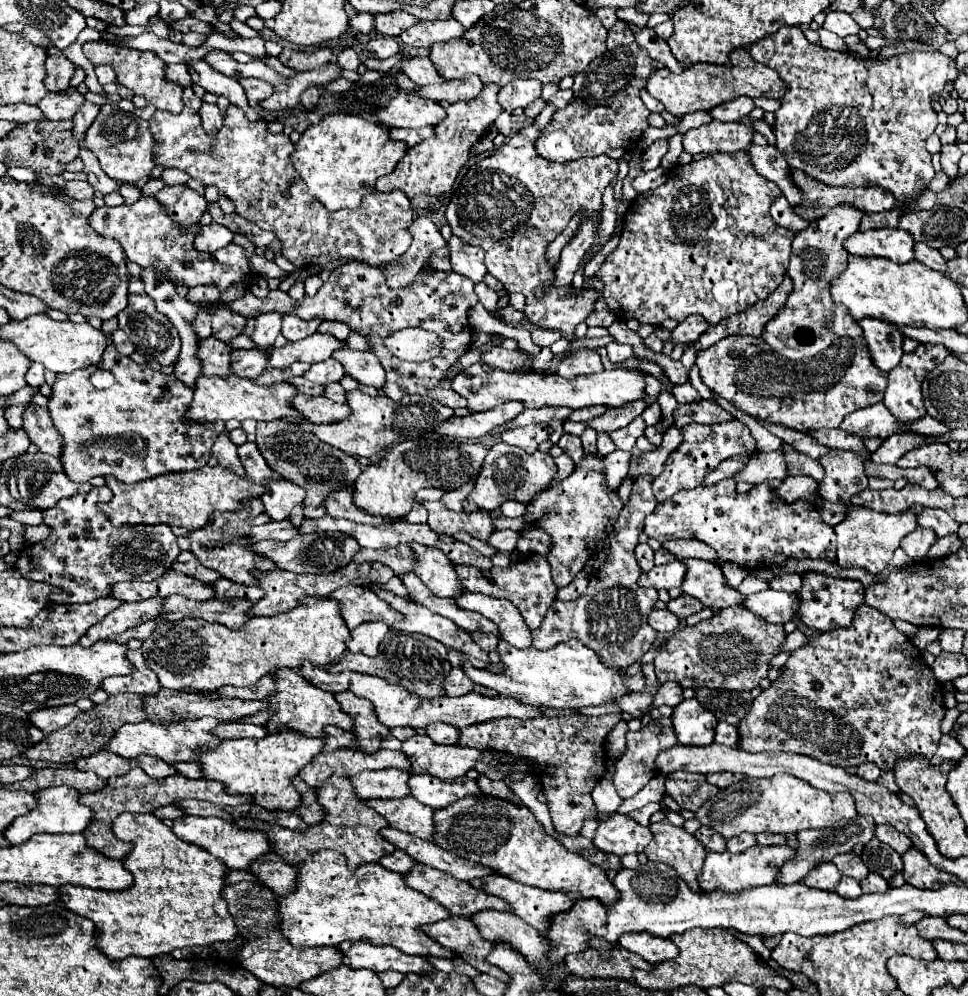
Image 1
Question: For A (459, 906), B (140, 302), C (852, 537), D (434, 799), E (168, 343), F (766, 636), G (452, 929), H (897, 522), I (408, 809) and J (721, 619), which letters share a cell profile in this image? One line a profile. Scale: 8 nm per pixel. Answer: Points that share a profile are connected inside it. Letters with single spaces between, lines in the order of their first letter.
A
B E
C H
D
F J
G
I

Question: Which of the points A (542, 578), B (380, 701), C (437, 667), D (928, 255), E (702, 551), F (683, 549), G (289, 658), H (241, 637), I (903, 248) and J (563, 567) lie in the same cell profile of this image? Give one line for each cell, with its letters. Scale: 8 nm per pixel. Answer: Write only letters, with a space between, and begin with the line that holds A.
A
B
C
D
E F
G H
I
J

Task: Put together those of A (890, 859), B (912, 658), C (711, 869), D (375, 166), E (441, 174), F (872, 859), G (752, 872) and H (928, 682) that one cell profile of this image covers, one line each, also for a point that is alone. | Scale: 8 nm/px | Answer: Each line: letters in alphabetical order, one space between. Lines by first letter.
A F
B H
C G
D
E

